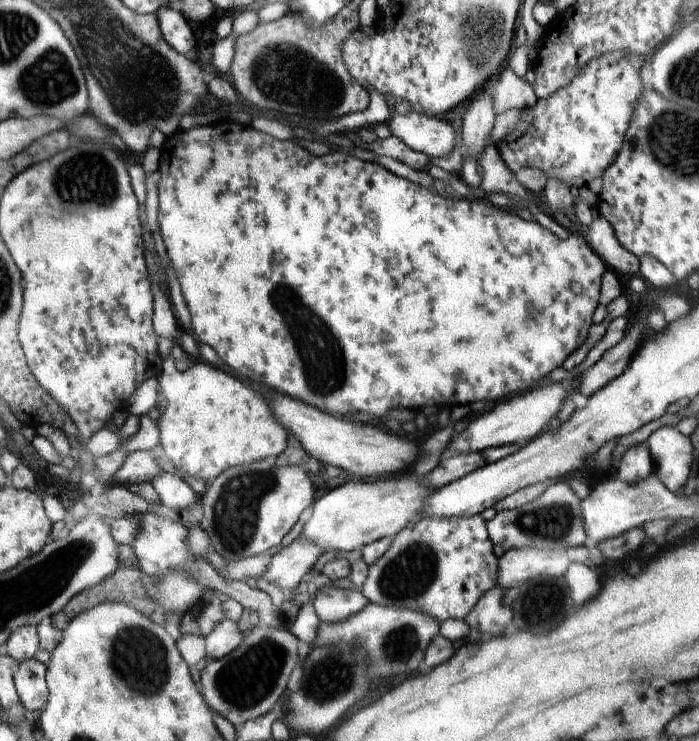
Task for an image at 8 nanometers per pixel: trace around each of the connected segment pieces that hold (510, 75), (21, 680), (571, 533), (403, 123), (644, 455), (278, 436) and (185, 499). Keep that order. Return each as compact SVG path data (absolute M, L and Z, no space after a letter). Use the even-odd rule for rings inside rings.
M506 62L494 77L491 87L496 114L509 109L527 109L538 100L528 81L518 77Z
M32 657L20 662L17 672L13 674L20 704L32 716L42 712L47 704L49 691L45 681L46 673L47 666Z
M549 482L548 486L532 502L517 509L498 511L490 520L487 520L485 522L487 533L493 544L502 547L504 552L520 547L549 551L565 551L570 547L584 547L587 532L583 523L580 501L567 482Z
M396 111L387 121L387 125L391 134L399 141L426 157L446 156L455 144L454 130L450 122L414 111Z
M639 443L630 446L623 454L621 462L614 466L616 478L624 482L633 483L650 475L654 470L653 460L648 443Z
M171 356L163 362L162 368L157 381L159 392L166 398L166 406L161 408L160 417L155 420L159 434L157 451L160 458L168 458L172 462L178 475L210 484L227 468L254 463L271 456L277 457L286 448L288 432L272 414L270 400L259 392L254 392L230 374L212 368L208 362L204 364L198 361L180 372Z
M162 471L150 479L154 492L158 494L159 500L168 508L182 510L190 508L197 500L197 494L188 486L188 483L180 476L168 471Z

